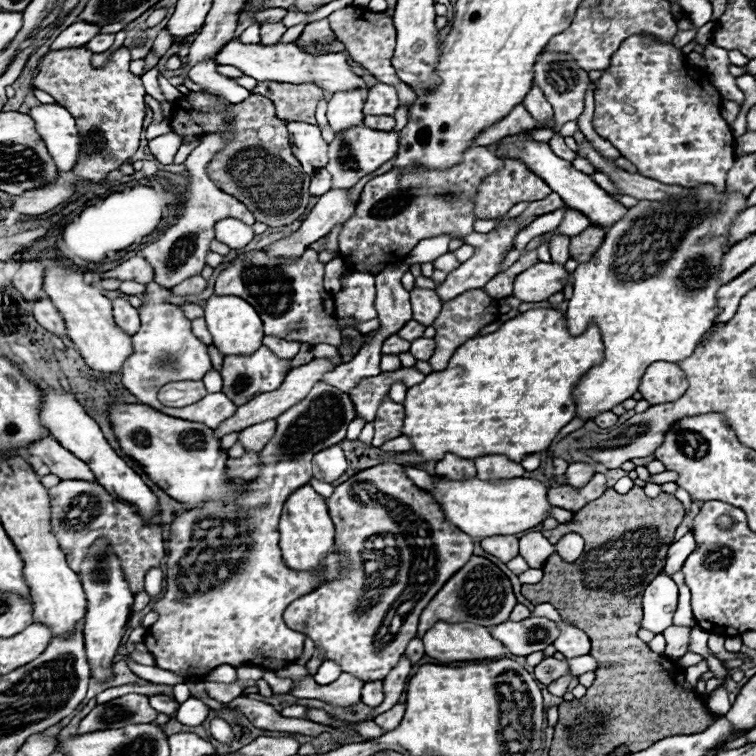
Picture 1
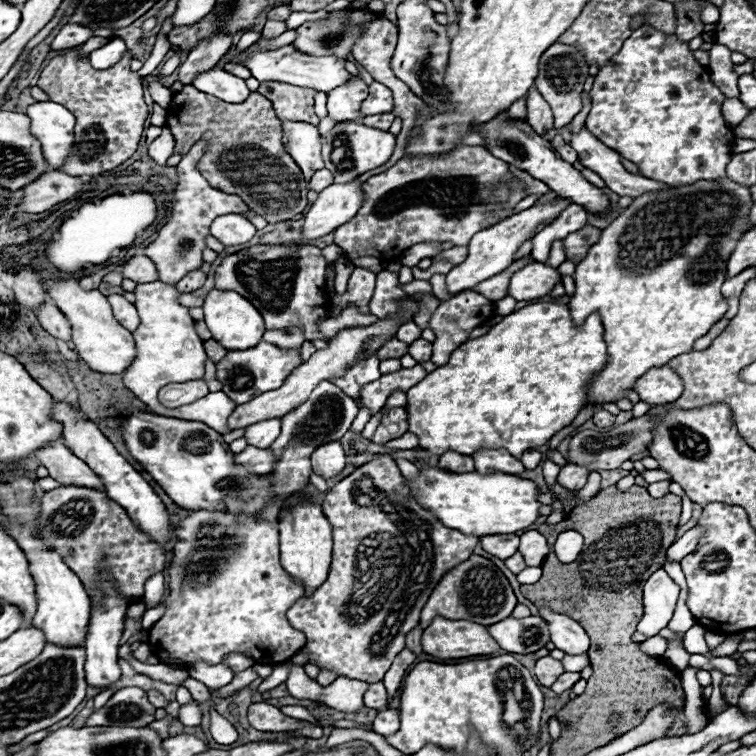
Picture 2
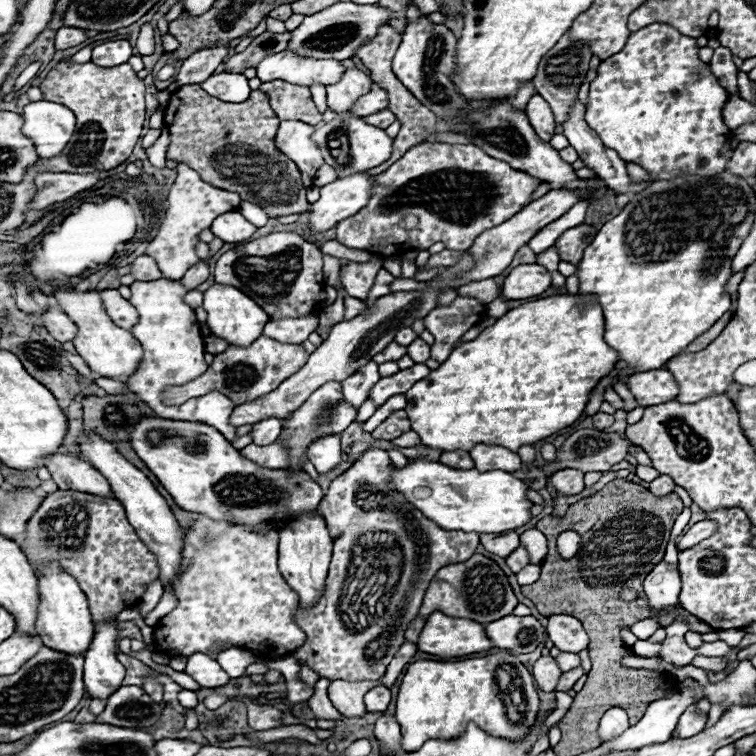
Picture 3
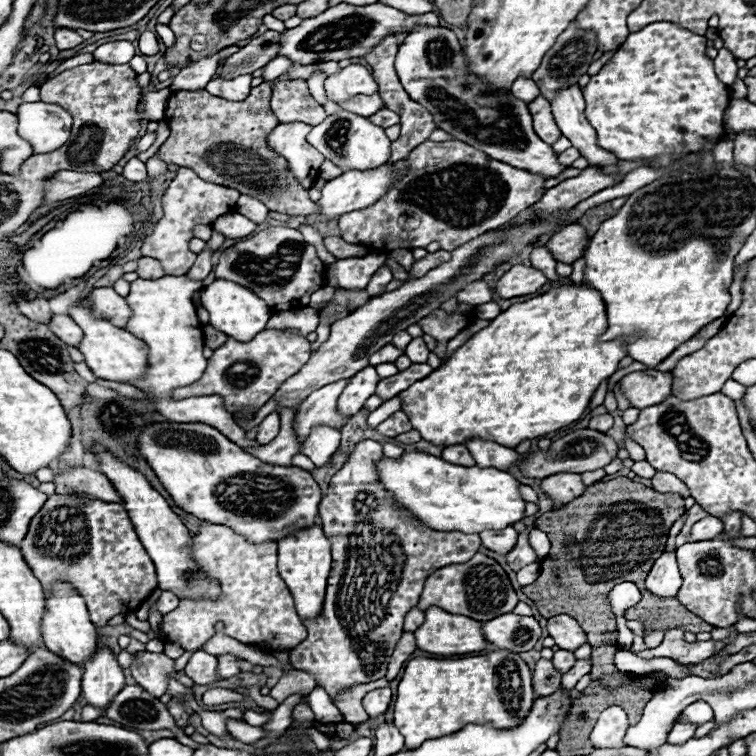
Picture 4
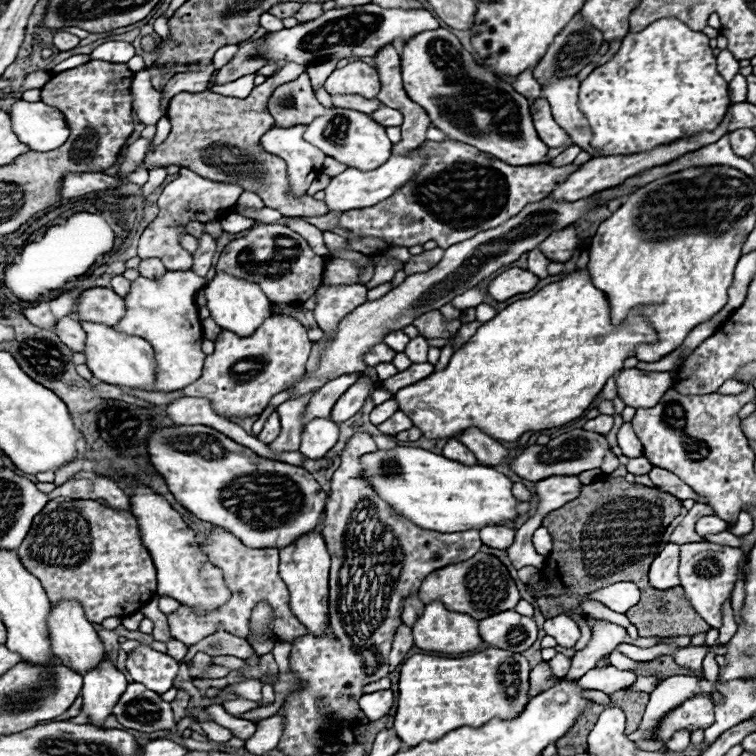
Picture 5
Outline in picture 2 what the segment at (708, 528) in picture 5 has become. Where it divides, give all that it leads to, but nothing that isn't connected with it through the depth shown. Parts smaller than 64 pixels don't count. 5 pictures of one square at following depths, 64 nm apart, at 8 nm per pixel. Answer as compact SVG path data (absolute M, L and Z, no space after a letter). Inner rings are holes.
M696 524L694 528L690 528L680 540L676 540L676 542L670 546L670 550L668 550L668 558L680 562L682 556L694 552L694 548L696 548L696 544L700 542L700 538L704 536L704 532L706 532L706 528L700 526L700 524Z

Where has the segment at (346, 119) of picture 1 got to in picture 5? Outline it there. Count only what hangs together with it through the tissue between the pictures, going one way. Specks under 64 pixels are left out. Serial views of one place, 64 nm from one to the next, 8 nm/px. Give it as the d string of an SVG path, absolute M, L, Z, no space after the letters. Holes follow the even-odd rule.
M362 60L350 62L344 68L336 68L324 86L328 94L360 94L364 98L376 98L382 90L378 70Z

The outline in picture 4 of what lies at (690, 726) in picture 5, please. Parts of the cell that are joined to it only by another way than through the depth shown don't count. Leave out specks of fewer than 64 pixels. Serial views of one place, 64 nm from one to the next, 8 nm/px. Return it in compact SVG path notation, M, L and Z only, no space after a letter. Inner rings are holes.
M696 700L694 704L686 706L686 710L676 718L676 722L690 722L690 724L704 724L714 718L714 712L708 702Z

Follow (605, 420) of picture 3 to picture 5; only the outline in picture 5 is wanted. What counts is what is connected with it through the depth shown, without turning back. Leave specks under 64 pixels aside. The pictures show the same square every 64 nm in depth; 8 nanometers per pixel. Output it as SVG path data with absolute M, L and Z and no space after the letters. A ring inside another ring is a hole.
M600 414L584 424L584 430L596 432L596 434L608 434L610 428L612 428L612 416L606 416L606 414Z

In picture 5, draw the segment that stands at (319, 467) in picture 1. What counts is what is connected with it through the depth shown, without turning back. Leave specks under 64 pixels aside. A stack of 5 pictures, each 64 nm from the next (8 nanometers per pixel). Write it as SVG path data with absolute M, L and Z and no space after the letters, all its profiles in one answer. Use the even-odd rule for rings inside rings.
M314 418L304 426L300 452L306 458L322 458L338 442L338 424L328 418Z

